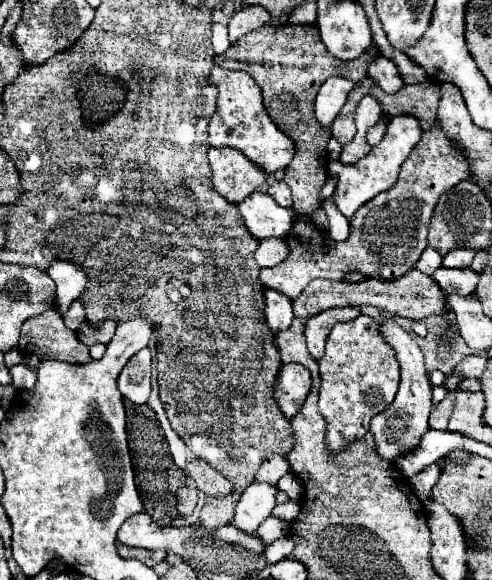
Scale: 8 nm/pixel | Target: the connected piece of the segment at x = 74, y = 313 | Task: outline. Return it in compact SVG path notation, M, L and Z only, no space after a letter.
M73 301L73 305L69 307L69 311L65 313L65 325L73 331L77 331L81 327L81 323L85 321L85 307L79 301Z

